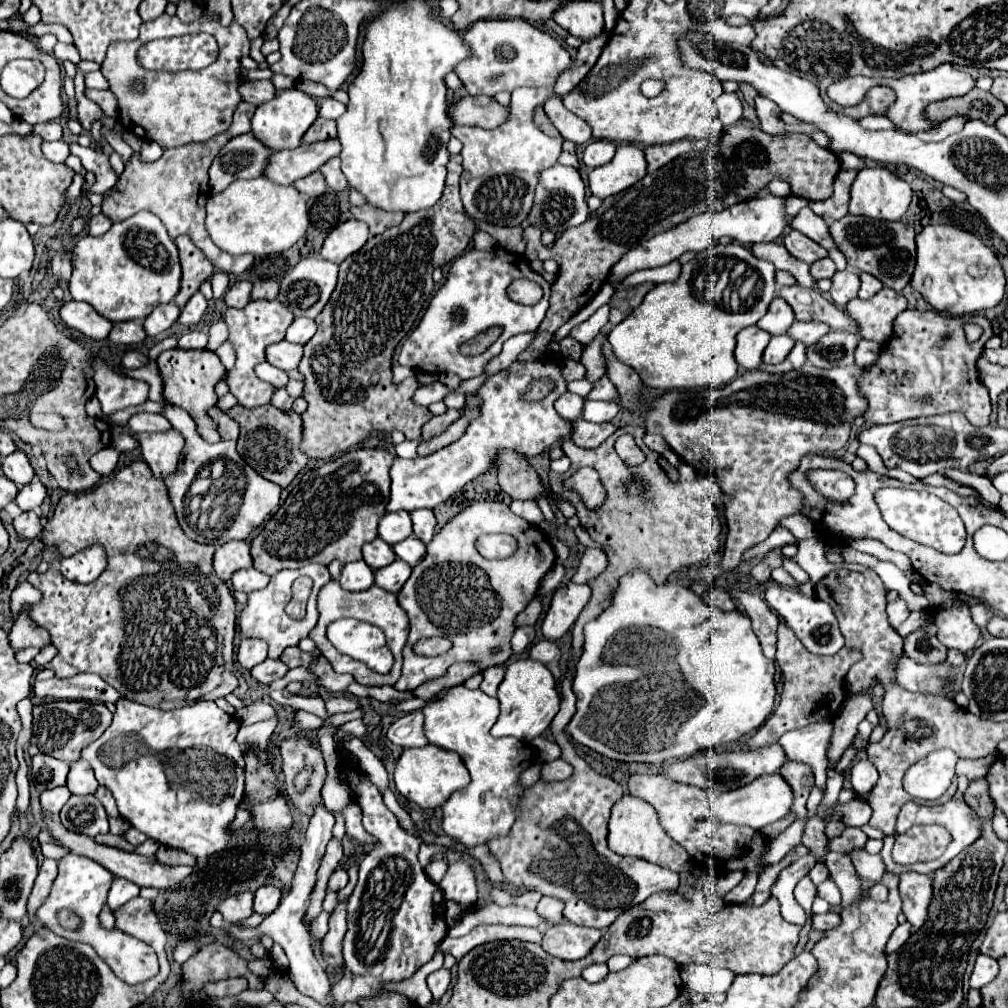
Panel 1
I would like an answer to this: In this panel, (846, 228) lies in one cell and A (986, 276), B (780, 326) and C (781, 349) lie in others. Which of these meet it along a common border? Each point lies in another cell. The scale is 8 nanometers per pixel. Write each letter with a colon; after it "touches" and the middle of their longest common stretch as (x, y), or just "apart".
A: touches (915, 260)
B: apart
C: apart

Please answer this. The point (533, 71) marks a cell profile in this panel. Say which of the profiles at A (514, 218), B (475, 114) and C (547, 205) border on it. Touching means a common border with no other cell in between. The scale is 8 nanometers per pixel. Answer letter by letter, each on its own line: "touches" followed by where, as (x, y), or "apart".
A: touches (532, 86)
B: touches (478, 95)
C: apart

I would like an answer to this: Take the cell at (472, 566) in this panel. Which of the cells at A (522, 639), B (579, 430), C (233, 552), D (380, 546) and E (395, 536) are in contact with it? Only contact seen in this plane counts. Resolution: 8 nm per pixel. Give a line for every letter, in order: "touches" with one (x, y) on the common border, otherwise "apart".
A: touches (510, 641)
B: apart
C: apart
D: apart
E: apart

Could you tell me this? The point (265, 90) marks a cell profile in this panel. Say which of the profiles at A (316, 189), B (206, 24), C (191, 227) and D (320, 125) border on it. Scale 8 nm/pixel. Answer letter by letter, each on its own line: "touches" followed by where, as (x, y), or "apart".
A: apart
B: touches (240, 91)
C: touches (250, 103)
D: apart

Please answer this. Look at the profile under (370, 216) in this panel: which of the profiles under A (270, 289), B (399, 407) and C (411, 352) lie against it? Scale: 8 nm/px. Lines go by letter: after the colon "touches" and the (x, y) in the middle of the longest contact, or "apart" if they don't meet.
A: apart
B: touches (390, 227)
C: apart

